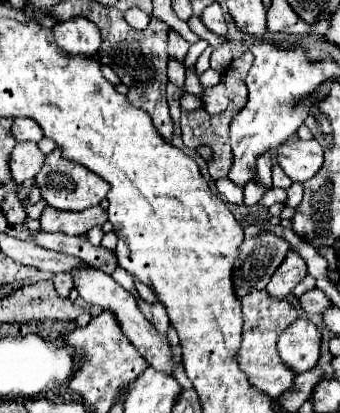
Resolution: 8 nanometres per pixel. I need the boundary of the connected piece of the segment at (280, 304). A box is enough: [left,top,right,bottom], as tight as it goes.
[239,289,299,397]

